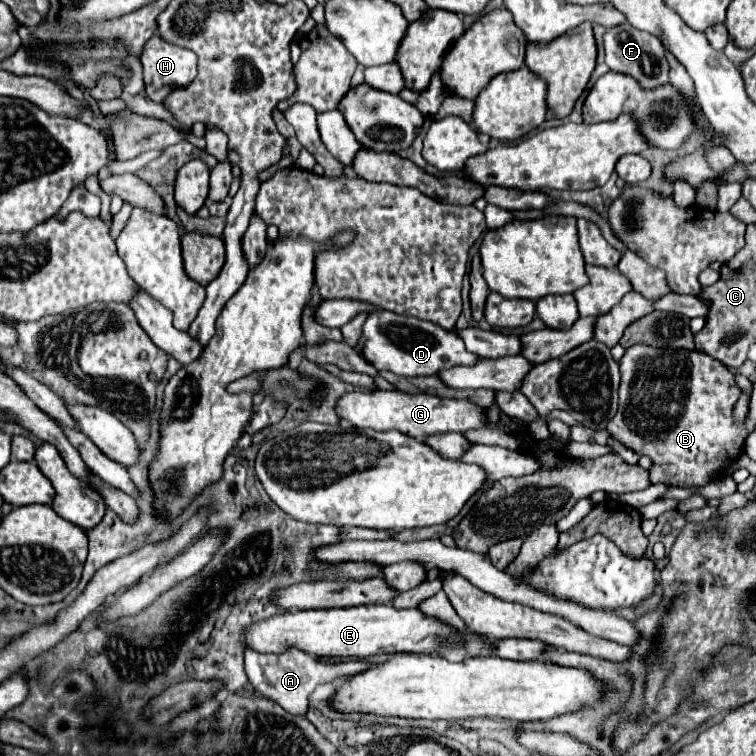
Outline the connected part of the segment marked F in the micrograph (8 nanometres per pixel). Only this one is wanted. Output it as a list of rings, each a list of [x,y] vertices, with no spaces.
[[[628,22],[612,26],[604,32],[604,54],[606,54],[606,64],[612,72],[632,76],[644,90],[654,90],[668,82],[668,62],[660,40],[650,32],[632,28]]]

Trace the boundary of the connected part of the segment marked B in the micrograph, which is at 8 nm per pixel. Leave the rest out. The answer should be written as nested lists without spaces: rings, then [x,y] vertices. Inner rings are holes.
[[[638,342],[638,344],[634,344],[632,348],[628,348],[628,350],[624,352],[624,356],[620,358],[620,374],[622,374],[622,382],[620,382],[620,404],[618,404],[616,416],[608,422],[608,432],[610,432],[618,442],[622,442],[624,446],[630,446],[634,452],[646,454],[646,456],[652,458],[652,462],[654,462],[652,470],[650,470],[650,482],[652,482],[652,484],[656,484],[656,482],[666,482],[666,484],[682,486],[682,488],[686,488],[686,486],[704,486],[704,484],[708,484],[708,482],[720,478],[722,472],[726,470],[726,466],[728,466],[734,458],[738,458],[738,454],[740,454],[742,448],[744,448],[746,430],[744,430],[744,426],[734,426],[734,424],[732,424],[732,408],[734,408],[734,402],[738,400],[738,396],[740,396],[742,390],[736,386],[732,372],[730,372],[724,364],[720,364],[720,360],[716,360],[716,358],[704,354],[704,352],[698,352],[698,350],[674,350],[674,352],[668,352],[668,354],[658,354],[658,352],[652,354],[652,346]]]

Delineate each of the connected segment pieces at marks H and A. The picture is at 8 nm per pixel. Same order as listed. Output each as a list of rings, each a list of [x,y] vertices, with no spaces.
[[[158,34],[152,36],[142,52],[146,94],[154,102],[162,102],[176,86],[186,86],[196,78],[198,56],[182,46],[170,44]]]
[[[244,648],[244,662],[246,662],[246,676],[250,684],[254,686],[256,692],[260,692],[264,698],[270,698],[278,702],[284,710],[296,716],[306,716],[308,710],[308,696],[314,692],[314,688],[322,682],[330,682],[336,676],[354,676],[358,672],[370,670],[372,664],[368,660],[348,660],[348,662],[338,662],[338,664],[324,664],[316,660],[314,656],[298,650],[298,648],[288,648],[282,654],[260,654],[254,652],[252,648]]]

